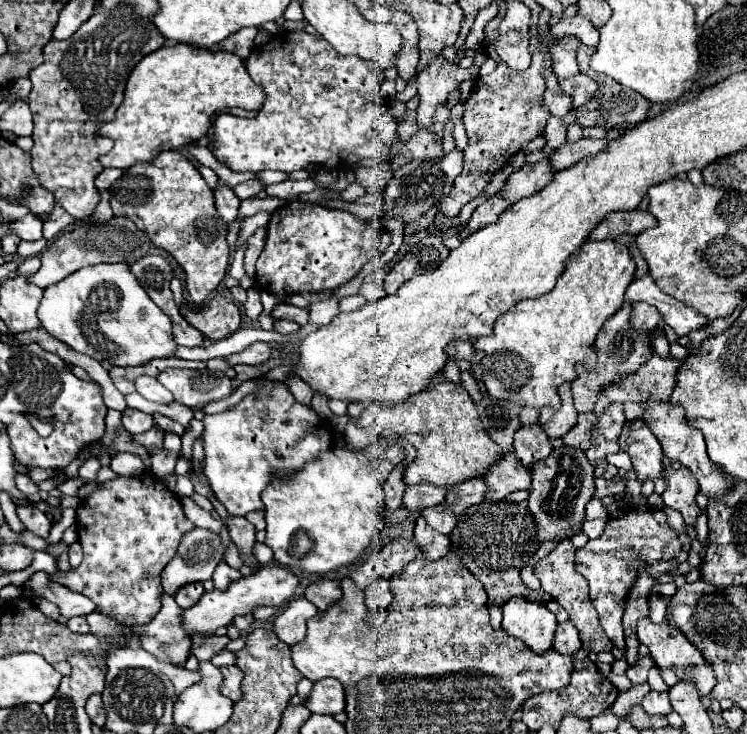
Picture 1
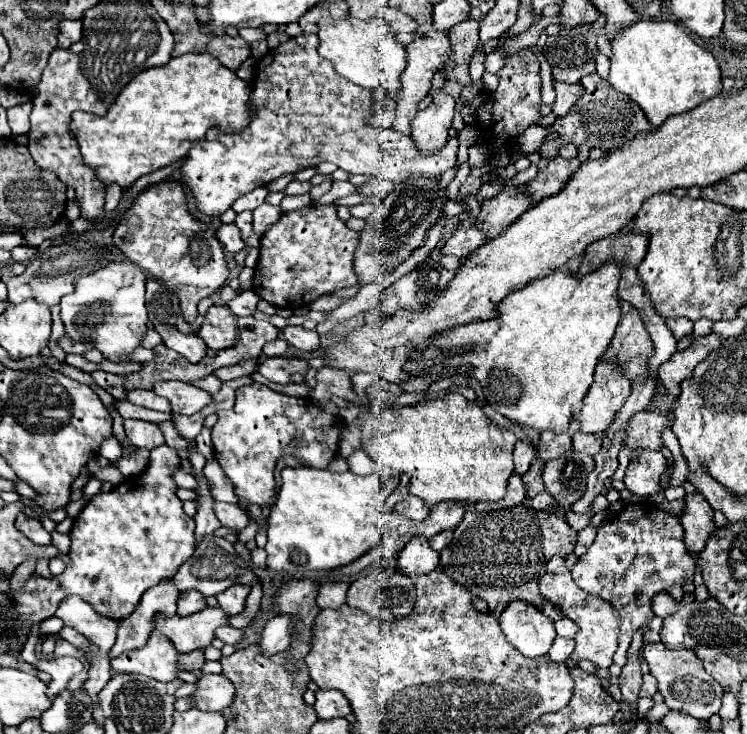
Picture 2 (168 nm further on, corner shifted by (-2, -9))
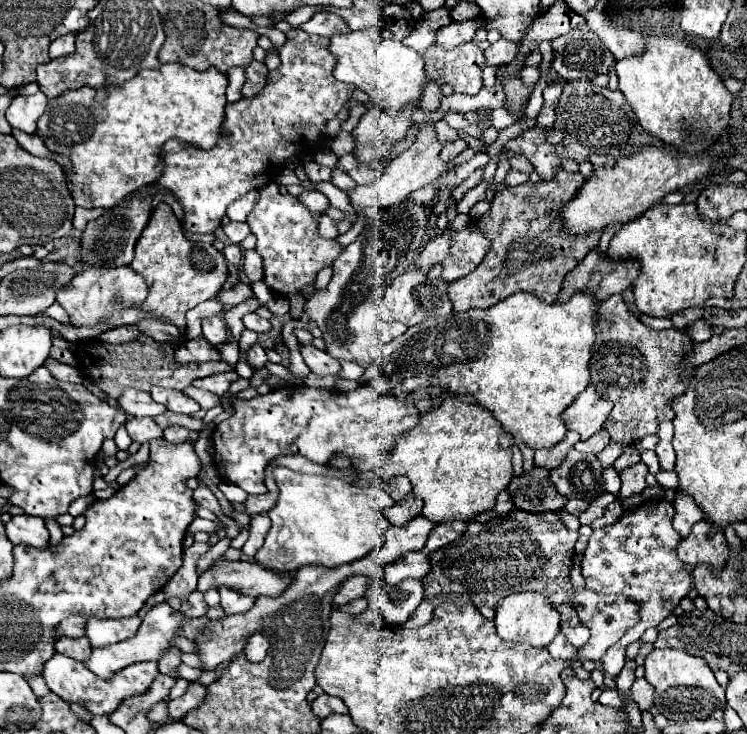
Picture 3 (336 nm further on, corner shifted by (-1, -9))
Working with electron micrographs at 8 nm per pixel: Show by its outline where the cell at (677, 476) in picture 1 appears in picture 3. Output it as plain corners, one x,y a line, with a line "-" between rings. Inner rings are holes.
701,519
693,525
693,531
685,539
681,539
677,553
685,565
695,567
697,563
707,563
713,567
723,567
729,555
729,547
723,531
709,535
711,527
713,525
707,519

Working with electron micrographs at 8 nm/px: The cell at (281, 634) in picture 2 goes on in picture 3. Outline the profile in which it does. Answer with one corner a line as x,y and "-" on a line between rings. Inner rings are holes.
257,633
257,635
251,635
251,637
249,637
249,641
247,641
245,649
243,649
243,655
245,655
249,661
259,663
259,661
265,659
267,649
269,649
269,639
267,639
265,635

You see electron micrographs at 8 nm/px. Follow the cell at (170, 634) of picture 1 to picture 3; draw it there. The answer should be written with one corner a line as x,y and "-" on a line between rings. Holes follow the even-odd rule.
55,653
45,663
45,669
43,669
43,677
45,677
45,681
53,693
57,693
67,703
83,701
87,705
87,709
91,713
97,713
97,715
111,713
127,695
139,695
141,691
147,691
147,687
155,679
155,675
159,675
157,663
155,661
141,661
141,663
133,663
131,667
125,667
123,671
117,671
109,679
99,679
81,661
71,659
67,655
61,655
61,653

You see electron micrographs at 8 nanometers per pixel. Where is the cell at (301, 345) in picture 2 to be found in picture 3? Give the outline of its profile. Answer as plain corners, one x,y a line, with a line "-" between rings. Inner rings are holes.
301,343
301,355
303,355
303,361
307,363
307,367
317,375
331,375
331,373
337,373
341,369
337,359
333,359
327,351
321,351
313,345

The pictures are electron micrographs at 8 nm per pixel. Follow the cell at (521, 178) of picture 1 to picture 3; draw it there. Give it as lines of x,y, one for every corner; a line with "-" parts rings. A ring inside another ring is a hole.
471,223
463,231
453,231
451,237
453,237
451,255
441,263
443,265
441,277
445,281
455,281
471,273
491,249
491,239
475,223

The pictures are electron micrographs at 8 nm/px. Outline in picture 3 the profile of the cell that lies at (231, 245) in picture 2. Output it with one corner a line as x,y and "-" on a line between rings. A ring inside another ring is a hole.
227,245
227,247
223,249
223,255
225,255
225,259
227,259
229,263
233,263
233,265
239,265
239,263
241,263
241,257
243,257
239,245

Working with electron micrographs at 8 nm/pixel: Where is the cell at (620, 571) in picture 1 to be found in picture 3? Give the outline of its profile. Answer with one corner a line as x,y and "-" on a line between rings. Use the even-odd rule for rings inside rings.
665,499
643,501
637,511
625,513
613,525
593,531
589,545
583,553
581,569
585,587
599,593
621,593
633,599
641,607
641,619
631,627
623,639
603,655
601,669
607,675
619,675
625,665
625,649
637,641
649,627
657,627
691,589
691,571
677,557
677,545
681,535
673,529
675,509

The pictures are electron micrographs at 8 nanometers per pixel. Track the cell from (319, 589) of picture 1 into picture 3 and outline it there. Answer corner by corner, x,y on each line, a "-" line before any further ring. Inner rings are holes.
349,577
349,579
345,579
337,587
337,591
333,593
333,607
341,607
351,599
363,597
365,591
367,591
367,583
369,583
367,577

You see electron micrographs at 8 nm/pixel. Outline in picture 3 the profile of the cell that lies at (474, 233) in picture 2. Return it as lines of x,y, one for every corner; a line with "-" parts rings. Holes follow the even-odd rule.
447,233
437,235
433,241
429,241
423,247
423,251
421,251
419,259
415,261
415,265
423,267
423,269
429,269
435,263
441,263
449,255
449,249
451,249
451,235
447,235

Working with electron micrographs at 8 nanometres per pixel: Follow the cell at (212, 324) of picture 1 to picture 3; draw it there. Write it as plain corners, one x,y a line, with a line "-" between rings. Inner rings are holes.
213,315
213,317
207,317
203,319
203,337
215,347
215,345
221,345
229,339
227,335
227,323
219,317
219,315

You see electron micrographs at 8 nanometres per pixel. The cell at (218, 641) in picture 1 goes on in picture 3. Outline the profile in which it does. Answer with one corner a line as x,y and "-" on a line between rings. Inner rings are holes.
177,647
167,649
167,655
163,655
163,659
159,659
159,671
169,677
175,677
175,671
179,665
181,665
181,651

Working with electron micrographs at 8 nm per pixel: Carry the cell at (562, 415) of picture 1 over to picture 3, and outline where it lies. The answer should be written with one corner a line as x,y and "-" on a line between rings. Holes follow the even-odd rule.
569,431
569,433
565,435
565,439
559,441
555,447
535,451
535,465
537,465
537,467
543,467
543,469
555,469
555,467
559,467
559,463
563,463
563,459
565,459
567,451
569,451
577,441
579,441
579,433

